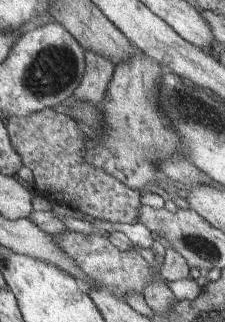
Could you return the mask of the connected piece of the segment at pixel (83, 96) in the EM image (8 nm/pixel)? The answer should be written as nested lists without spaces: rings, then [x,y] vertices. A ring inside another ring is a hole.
[[[86,52],[86,72],[73,98],[97,108],[106,93],[115,65],[105,57]]]

